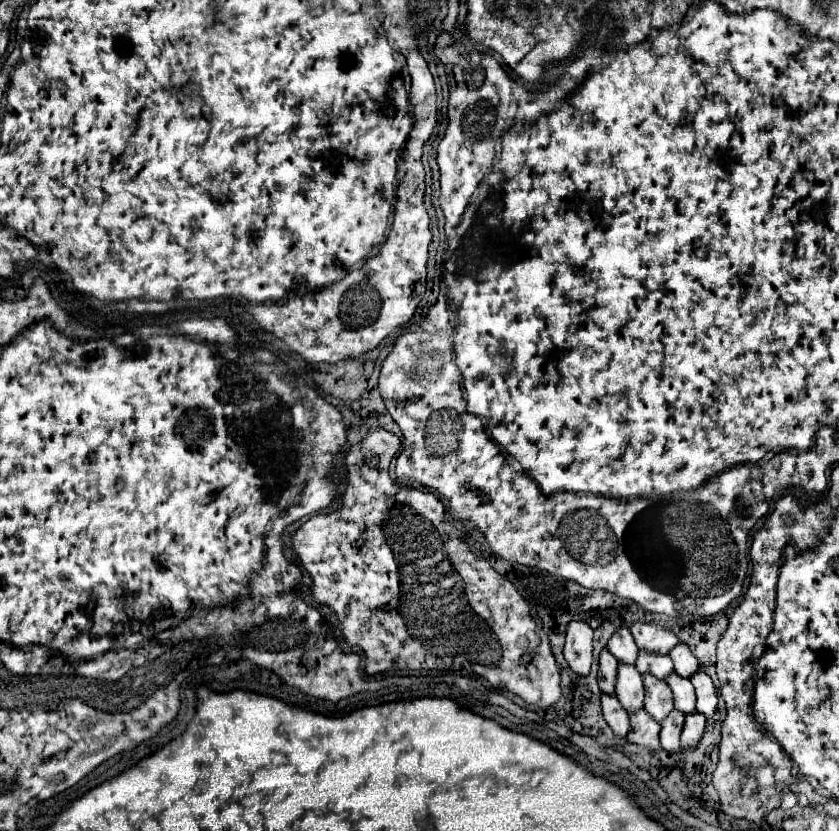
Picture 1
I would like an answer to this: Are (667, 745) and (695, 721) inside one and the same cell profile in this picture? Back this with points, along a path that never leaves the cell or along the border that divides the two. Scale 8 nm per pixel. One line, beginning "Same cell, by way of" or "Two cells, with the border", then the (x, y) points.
Two cells, with the border (681, 748), (680, 737), (684, 728), (685, 714)

